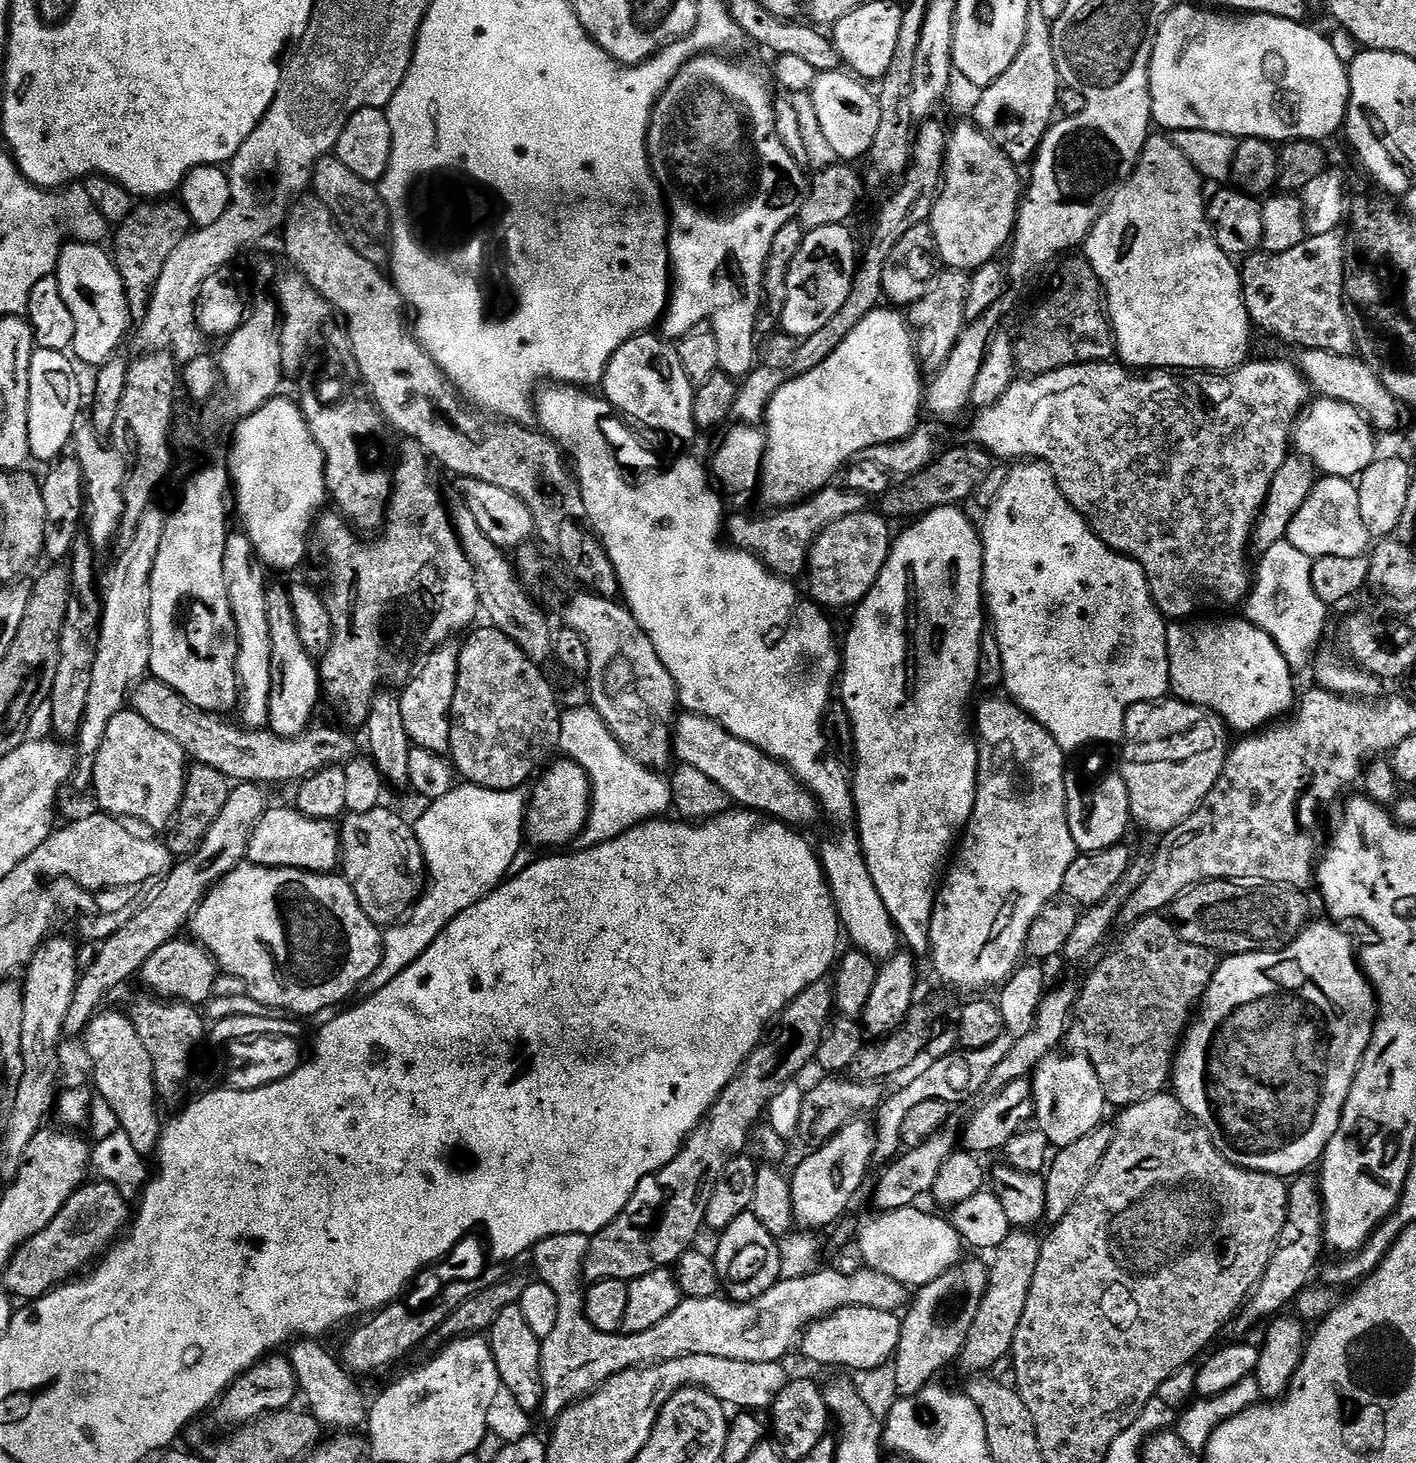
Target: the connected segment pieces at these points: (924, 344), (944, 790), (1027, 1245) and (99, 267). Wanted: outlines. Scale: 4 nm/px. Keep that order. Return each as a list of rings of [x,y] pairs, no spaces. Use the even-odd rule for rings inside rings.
[[[945,267],[937,271],[932,285],[914,302],[906,312],[908,327],[914,333],[917,361],[925,373],[935,374],[948,361],[956,345],[956,339],[966,327],[964,302],[968,293],[970,276],[959,268]]]
[[[960,506],[951,508],[931,508],[923,513],[904,533],[897,535],[892,542],[892,553],[888,555],[886,566],[876,585],[866,594],[861,604],[857,604],[851,613],[852,625],[848,628],[848,637],[842,640],[842,671],[838,677],[838,700],[844,705],[852,723],[854,734],[854,761],[856,773],[851,773],[852,798],[856,803],[856,823],[860,835],[860,849],[864,852],[864,862],[882,894],[882,902],[890,914],[897,933],[906,943],[907,951],[917,958],[927,957],[930,952],[928,935],[932,911],[936,905],[936,893],[942,880],[942,873],[968,826],[968,820],[976,805],[976,775],[980,773],[980,749],[970,727],[970,708],[972,691],[977,691],[978,662],[980,661],[980,639],[986,634],[986,605],[984,602],[984,541],[981,533],[968,521],[965,509]]]
[[[1032,1230],[1009,1231],[1006,1242],[995,1248],[993,1260],[990,1260],[988,1270],[988,1285],[982,1298],[982,1306],[978,1306],[978,1315],[974,1317],[974,1326],[970,1326],[970,1334],[966,1334],[964,1348],[960,1351],[958,1364],[968,1371],[968,1374],[984,1374],[1000,1359],[1007,1357],[1012,1351],[1014,1334],[1018,1334],[1018,1322],[1022,1322],[1022,1310],[1026,1310],[1026,1298],[1030,1294],[1030,1282],[1034,1282],[1034,1270],[1038,1268],[1038,1254],[1042,1243],[1041,1237],[1035,1236]]]
[[[69,242],[60,250],[54,273],[62,298],[74,314],[74,338],[71,351],[84,364],[99,366],[117,355],[120,339],[130,325],[128,299],[115,259],[101,245]]]

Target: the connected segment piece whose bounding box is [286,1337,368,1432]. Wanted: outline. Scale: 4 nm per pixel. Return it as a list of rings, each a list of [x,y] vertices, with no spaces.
[[[299,1337],[287,1349],[286,1355],[295,1370],[297,1387],[305,1396],[307,1409],[323,1426],[328,1426],[342,1432],[354,1432],[367,1423],[367,1399],[356,1386],[357,1381],[351,1376],[339,1359],[321,1346],[321,1341],[311,1337]]]

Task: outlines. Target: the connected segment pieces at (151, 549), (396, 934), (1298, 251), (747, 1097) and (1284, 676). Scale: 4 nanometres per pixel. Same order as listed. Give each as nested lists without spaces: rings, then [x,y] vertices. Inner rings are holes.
[[[153,506],[142,514],[134,538],[123,545],[120,561],[108,582],[108,593],[102,596],[103,612],[100,620],[100,634],[93,664],[89,697],[86,698],[84,717],[81,720],[78,744],[80,752],[88,756],[74,768],[71,787],[88,792],[92,786],[94,758],[102,744],[106,726],[114,714],[125,711],[130,693],[141,680],[149,675],[150,660],[150,578],[154,570],[154,558],[158,558],[158,546],[162,546],[165,509]]]
[[[464,782],[452,788],[449,794],[431,801],[418,820],[413,821],[413,832],[418,838],[427,876],[424,891],[413,905],[408,919],[385,929],[383,954],[374,974],[364,983],[365,995],[388,986],[408,969],[454,917],[484,899],[507,876],[517,876],[530,867],[534,852],[531,847],[524,846],[527,797],[522,793],[519,789],[494,791]]]
[[[1339,227],[1330,230],[1330,234],[1308,236],[1294,250],[1260,250],[1249,255],[1240,268],[1249,320],[1259,331],[1261,328],[1288,344],[1297,344],[1297,349],[1317,348],[1353,355],[1354,341],[1343,298],[1344,265],[1349,256],[1345,233]]]
[[[828,978],[814,982],[810,986],[806,986],[806,990],[802,990],[802,994],[798,994],[798,998],[794,998],[794,1002],[790,1002],[786,1005],[786,1007],[784,1007],[783,1012],[781,1012],[778,1017],[778,1022],[771,1025],[770,1031],[767,1033],[767,1035],[765,1035],[764,1039],[760,1041],[759,1046],[756,1047],[756,1049],[750,1053],[746,1059],[744,1059],[744,1065],[736,1072],[736,1076],[733,1077],[731,1081],[729,1081],[728,1085],[726,1086],[726,1090],[722,1090],[718,1099],[712,1103],[710,1110],[704,1116],[704,1119],[701,1120],[700,1125],[697,1126],[696,1129],[690,1133],[687,1140],[685,1140],[684,1143],[680,1145],[680,1153],[678,1153],[677,1156],[675,1156],[675,1158],[669,1162],[665,1168],[659,1168],[655,1174],[647,1176],[646,1178],[642,1178],[642,1182],[638,1182],[638,1186],[634,1190],[634,1194],[626,1202],[626,1206],[618,1214],[618,1218],[614,1222],[610,1222],[607,1226],[604,1227],[602,1231],[597,1232],[595,1236],[589,1239],[588,1257],[586,1257],[584,1260],[584,1270],[582,1273],[583,1279],[585,1281],[595,1282],[597,1280],[623,1280],[625,1282],[631,1282],[633,1280],[637,1280],[638,1278],[642,1278],[642,1274],[650,1274],[659,1268],[671,1269],[673,1265],[675,1265],[676,1261],[679,1260],[680,1255],[683,1252],[689,1251],[689,1249],[695,1245],[692,1243],[695,1242],[696,1235],[699,1234],[700,1228],[703,1229],[705,1227],[704,1215],[706,1214],[706,1206],[710,1202],[712,1187],[714,1186],[714,1182],[718,1182],[718,1178],[722,1174],[722,1170],[726,1166],[726,1162],[730,1162],[735,1156],[741,1155],[741,1153],[747,1149],[744,1147],[746,1147],[748,1144],[748,1135],[751,1134],[752,1127],[754,1127],[754,1132],[754,1129],[757,1127],[757,1125],[761,1123],[759,1120],[762,1120],[762,1117],[765,1115],[768,1101],[771,1099],[771,1097],[775,1095],[775,1093],[781,1088],[783,1088],[785,1084],[789,1084],[792,1081],[795,1081],[797,1079],[796,1075],[798,1075],[799,1072],[802,1071],[808,1063],[811,1065],[813,1061],[815,1061],[816,1051],[822,1042],[824,1031],[828,1029],[829,1023],[834,1016],[834,997],[832,994],[832,986],[833,981]]]
[[[1245,618],[1224,620],[1221,624],[1192,623],[1196,622],[1168,624],[1168,682],[1175,699],[1207,708],[1213,717],[1219,718],[1233,733],[1240,732],[1239,734],[1255,734],[1269,722],[1279,721],[1293,711],[1298,700],[1298,691],[1292,685],[1294,671],[1270,634],[1256,628]]]

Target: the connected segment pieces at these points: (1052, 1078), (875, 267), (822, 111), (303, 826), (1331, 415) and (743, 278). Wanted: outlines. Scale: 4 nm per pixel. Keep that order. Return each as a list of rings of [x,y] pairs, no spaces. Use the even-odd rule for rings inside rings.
[[[1079,1053],[1067,1055],[1044,1056],[1033,1069],[1030,1078],[1037,1129],[1047,1138],[1049,1145],[1056,1150],[1078,1142],[1083,1135],[1101,1127],[1105,1121],[1103,1120],[1104,1112],[1108,1110],[1108,1103],[1097,1072],[1089,1060]]]
[[[925,121],[917,131],[913,141],[913,158],[908,166],[907,172],[901,179],[902,183],[896,192],[883,204],[872,238],[862,254],[856,274],[852,279],[851,292],[844,301],[839,312],[822,328],[817,334],[812,334],[799,343],[794,357],[787,368],[791,375],[800,375],[816,369],[826,358],[854,330],[855,326],[875,309],[883,299],[882,273],[885,270],[886,259],[890,251],[894,250],[897,242],[906,234],[911,227],[925,223],[932,214],[933,202],[943,179],[944,154],[947,148],[947,129],[934,122]]]
[[[844,70],[816,73],[816,81],[810,89],[814,110],[818,112],[822,134],[826,134],[837,161],[856,162],[854,160],[859,156],[860,159],[867,157],[874,142],[874,134],[878,134],[880,102],[877,93],[868,88],[871,87],[867,83]]]
[[[295,807],[272,808],[248,835],[247,863],[263,868],[301,868],[304,872],[332,874],[341,863],[340,834],[335,823],[306,818]]]
[[[1316,398],[1300,414],[1292,428],[1291,443],[1297,457],[1312,465],[1317,473],[1337,476],[1343,480],[1358,478],[1378,459],[1377,433],[1366,417],[1354,406],[1337,400]]]
[[[697,54],[685,64],[682,71],[660,93],[656,105],[652,108],[652,121],[648,124],[648,162],[652,166],[655,183],[662,189],[666,201],[666,212],[670,217],[668,229],[668,259],[674,283],[670,288],[670,299],[662,316],[663,335],[668,338],[683,338],[693,330],[699,329],[703,320],[708,320],[707,327],[717,340],[719,371],[733,378],[744,378],[757,363],[758,317],[761,315],[760,303],[764,300],[764,276],[768,267],[770,246],[774,242],[774,234],[782,230],[782,226],[793,223],[797,219],[802,199],[802,185],[805,183],[802,166],[786,150],[781,133],[778,131],[778,108],[772,105],[772,92],[768,84],[748,64],[735,64],[720,54]]]

